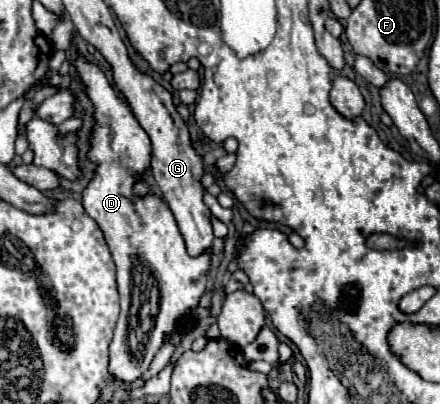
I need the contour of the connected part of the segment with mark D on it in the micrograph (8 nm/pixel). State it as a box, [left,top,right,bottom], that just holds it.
[74,53,210,383]

